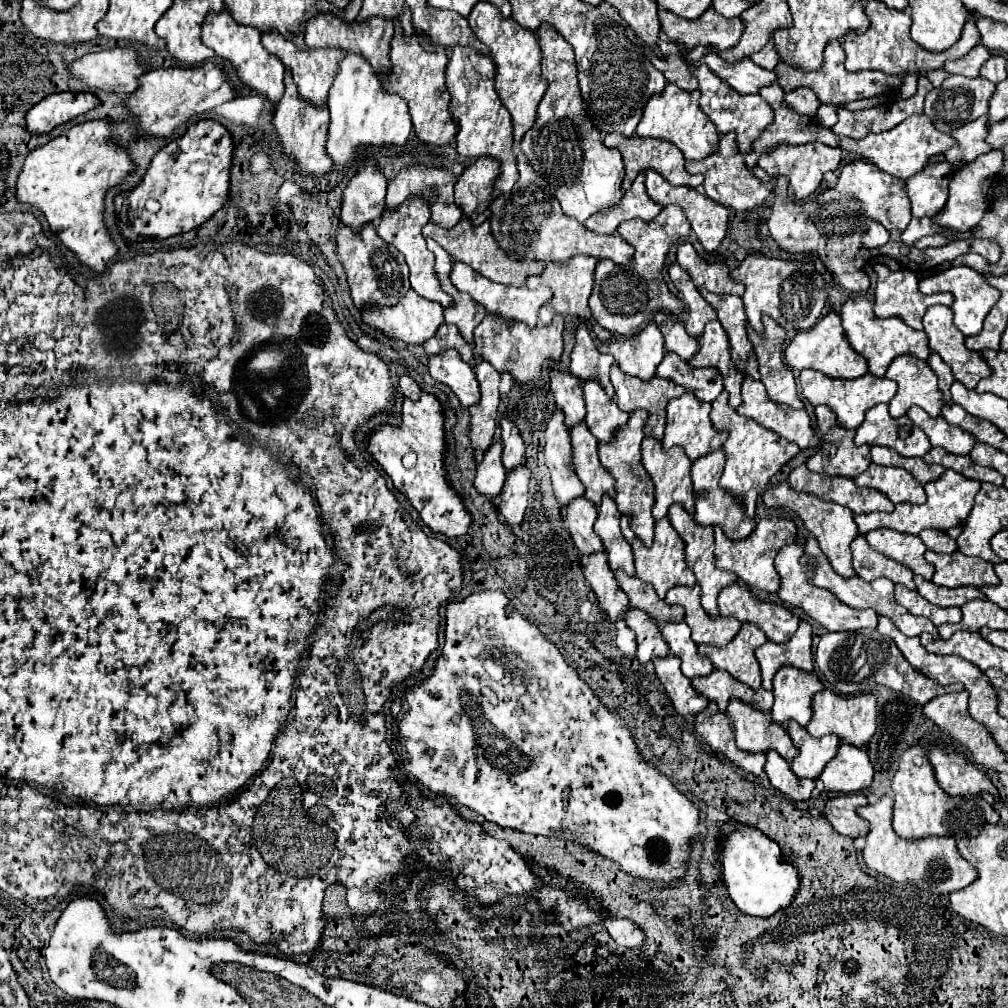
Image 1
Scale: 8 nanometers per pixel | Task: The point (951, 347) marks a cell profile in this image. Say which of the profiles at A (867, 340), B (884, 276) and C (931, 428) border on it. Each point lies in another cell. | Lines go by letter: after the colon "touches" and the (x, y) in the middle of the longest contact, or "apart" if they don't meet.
A: touches (927, 340)
B: touches (928, 308)
C: apart

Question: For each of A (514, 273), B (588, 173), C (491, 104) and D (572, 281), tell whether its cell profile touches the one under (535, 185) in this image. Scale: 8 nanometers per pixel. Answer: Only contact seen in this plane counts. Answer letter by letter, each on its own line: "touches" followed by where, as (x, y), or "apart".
A: touches (505, 251)
B: touches (549, 184)
C: touches (516, 178)
D: touches (572, 257)

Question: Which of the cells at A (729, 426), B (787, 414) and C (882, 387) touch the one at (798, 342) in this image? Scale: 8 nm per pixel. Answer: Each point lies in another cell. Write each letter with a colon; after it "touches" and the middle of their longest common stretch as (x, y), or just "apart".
A: apart
B: apart
C: touches (833, 377)

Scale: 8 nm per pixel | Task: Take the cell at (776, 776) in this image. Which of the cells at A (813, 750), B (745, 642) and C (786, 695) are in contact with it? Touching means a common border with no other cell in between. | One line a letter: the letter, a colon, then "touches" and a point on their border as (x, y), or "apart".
A: touches (797, 775)
B: apart
C: apart

